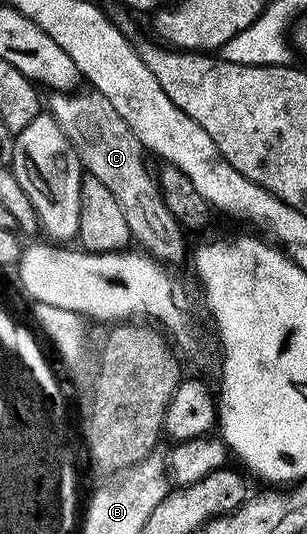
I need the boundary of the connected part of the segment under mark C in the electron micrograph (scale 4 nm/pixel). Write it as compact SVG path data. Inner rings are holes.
M58 90L48 100L49 115L64 130L72 142L83 169L92 177L100 179L120 203L127 219L131 239L147 255L160 262L174 262L183 258L186 252L185 231L173 214L164 206L157 181L150 174L144 162L146 150L136 134L116 114L116 106L104 98L104 94L93 90Z

